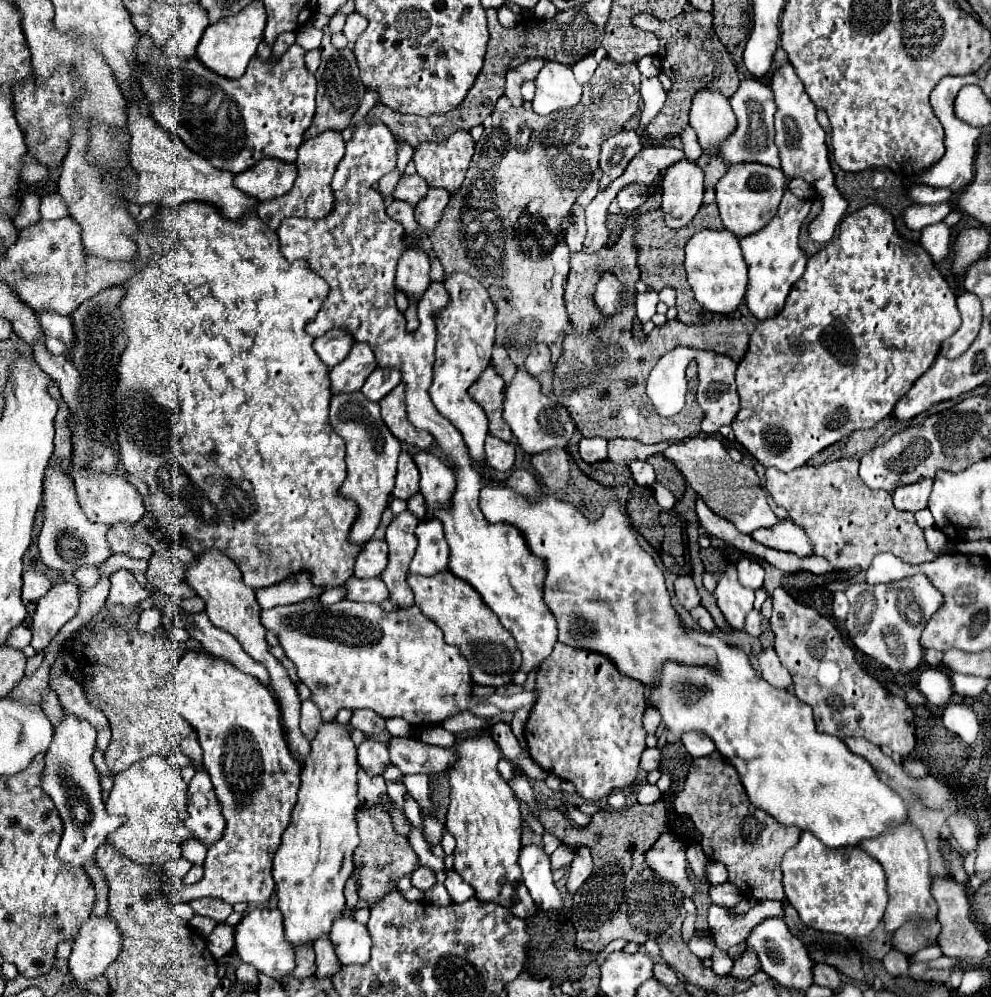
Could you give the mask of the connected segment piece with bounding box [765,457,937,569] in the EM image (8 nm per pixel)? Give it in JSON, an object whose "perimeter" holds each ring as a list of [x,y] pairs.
{"perimeter":[[[843,457],[843,459],[823,463],[817,467],[803,465],[795,471],[787,471],[787,473],[769,467],[765,487],[771,493],[771,497],[775,499],[775,503],[789,513],[791,521],[795,525],[799,525],[801,529],[805,529],[807,537],[815,545],[815,553],[821,557],[829,557],[829,561],[833,561],[833,565],[837,565],[839,569],[867,569],[871,565],[873,557],[877,553],[885,553],[885,551],[893,553],[899,559],[903,557],[903,561],[911,563],[911,565],[933,561],[937,557],[937,553],[933,553],[927,547],[923,529],[915,523],[913,513],[895,509],[891,493],[881,491],[881,489],[879,491],[869,489],[861,481],[857,471],[859,471],[859,457]]]}

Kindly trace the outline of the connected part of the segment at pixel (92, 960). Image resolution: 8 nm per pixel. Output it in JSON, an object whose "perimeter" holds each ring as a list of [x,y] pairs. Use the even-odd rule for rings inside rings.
{"perimeter":[[[89,917],[73,937],[73,953],[69,957],[71,975],[75,981],[93,981],[103,975],[119,953],[121,935],[117,933],[117,925],[107,917]]]}

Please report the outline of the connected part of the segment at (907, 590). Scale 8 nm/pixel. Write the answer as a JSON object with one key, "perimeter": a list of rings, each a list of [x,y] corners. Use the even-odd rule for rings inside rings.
{"perimeter":[[[913,575],[901,581],[901,601],[897,601],[899,583],[887,585],[869,585],[861,583],[859,595],[851,597],[851,611],[845,621],[851,641],[859,651],[883,663],[885,667],[907,673],[921,665],[923,647],[919,643],[921,631],[925,629],[931,615],[941,607],[941,593],[933,589],[931,581],[925,575]],[[895,605],[895,609],[893,609]]]}

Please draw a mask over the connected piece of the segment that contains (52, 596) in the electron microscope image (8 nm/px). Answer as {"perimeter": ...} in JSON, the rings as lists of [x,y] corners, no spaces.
{"perimeter":[[[75,583],[53,585],[39,601],[33,615],[31,647],[43,651],[57,631],[77,615],[79,591]]]}

